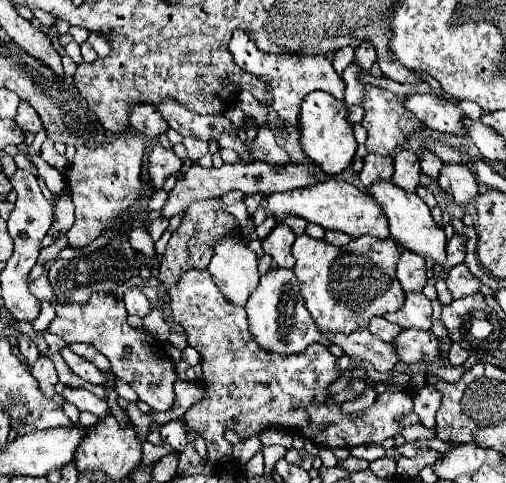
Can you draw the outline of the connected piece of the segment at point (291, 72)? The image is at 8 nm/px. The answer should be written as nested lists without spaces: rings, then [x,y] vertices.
[[[237,29],[233,31],[231,43],[229,43],[229,51],[233,55],[233,61],[245,71],[255,75],[257,79],[261,79],[263,83],[267,83],[269,93],[273,95],[273,111],[285,119],[291,125],[297,125],[299,119],[299,105],[303,101],[303,97],[311,91],[327,91],[331,95],[335,95],[337,99],[343,99],[343,91],[345,91],[345,83],[343,79],[335,73],[333,65],[327,61],[325,55],[291,55],[291,53],[279,53],[279,55],[271,55],[265,53],[261,49],[257,49],[257,45],[253,43],[253,39]]]

